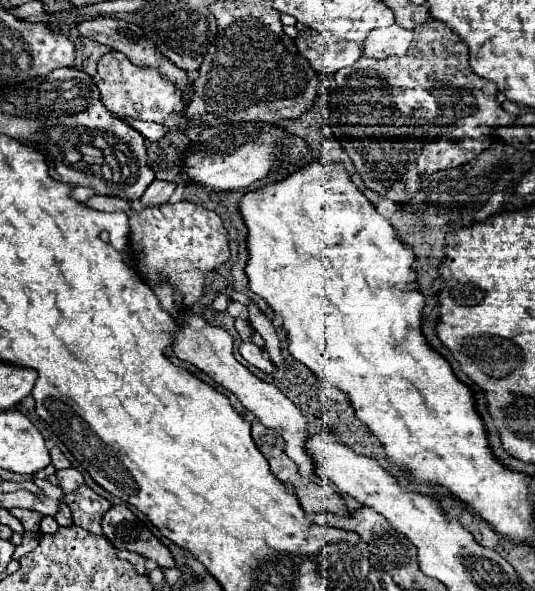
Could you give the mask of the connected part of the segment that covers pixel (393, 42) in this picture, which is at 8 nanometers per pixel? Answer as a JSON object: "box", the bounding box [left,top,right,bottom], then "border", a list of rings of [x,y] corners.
{"box":[363,24,413,58],"border":[[[399,24],[387,28],[377,28],[369,32],[369,38],[363,44],[363,54],[369,58],[387,58],[403,56],[413,42],[413,30],[405,30]]]}

